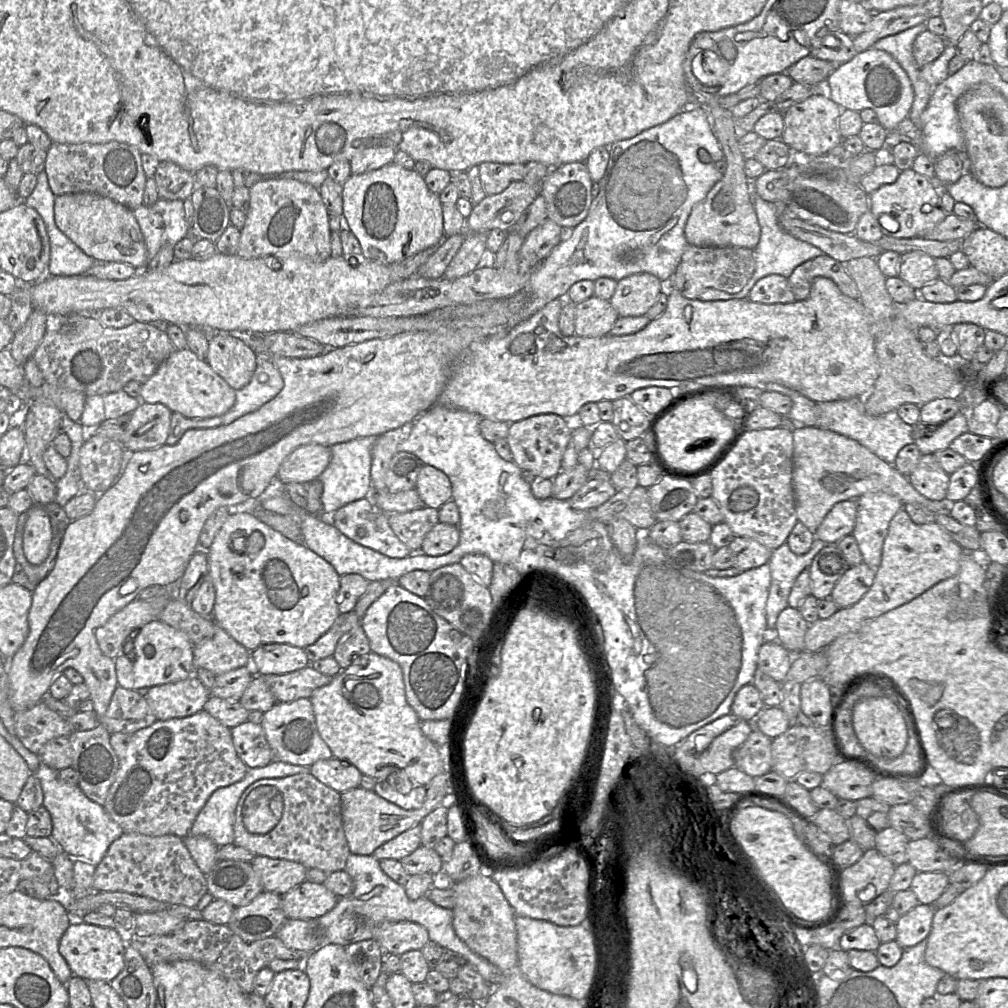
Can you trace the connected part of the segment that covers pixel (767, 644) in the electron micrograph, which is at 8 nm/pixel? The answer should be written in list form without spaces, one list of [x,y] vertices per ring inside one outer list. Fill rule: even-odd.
[[[765,641],[758,653],[757,669],[778,683],[783,683],[790,669],[793,655],[779,641]]]

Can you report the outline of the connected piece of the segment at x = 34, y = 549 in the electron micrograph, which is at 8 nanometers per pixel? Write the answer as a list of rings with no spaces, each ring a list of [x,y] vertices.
[[[33,505],[28,510],[24,526],[23,551],[32,565],[42,564],[49,555],[52,541],[50,518],[44,506]]]

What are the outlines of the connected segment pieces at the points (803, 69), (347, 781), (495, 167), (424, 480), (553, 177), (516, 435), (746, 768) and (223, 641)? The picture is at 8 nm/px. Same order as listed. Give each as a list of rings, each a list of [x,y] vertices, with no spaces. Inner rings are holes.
[[[808,55],[789,67],[786,73],[794,82],[819,86],[826,84],[827,78],[838,65]]]
[[[334,757],[312,764],[310,774],[339,793],[360,787],[362,778],[362,773],[354,765]]]
[[[483,162],[479,165],[483,189],[487,196],[504,191],[512,182],[522,181],[525,165],[521,163]]]
[[[431,465],[422,466],[415,490],[426,507],[439,509],[452,500],[452,486],[448,476]]]
[[[584,161],[569,162],[552,168],[542,183],[540,195],[544,197],[548,218],[570,231],[581,223],[589,212],[593,200],[593,180]]]
[[[547,413],[510,423],[506,440],[513,455],[513,462],[521,470],[532,472],[535,477],[554,479],[561,471],[561,460],[571,438],[573,421]]]
[[[753,728],[746,741],[734,752],[734,767],[753,778],[770,772],[772,740]]]
[[[216,624],[212,637],[194,644],[193,665],[195,670],[203,668],[219,676],[251,666],[251,652]]]

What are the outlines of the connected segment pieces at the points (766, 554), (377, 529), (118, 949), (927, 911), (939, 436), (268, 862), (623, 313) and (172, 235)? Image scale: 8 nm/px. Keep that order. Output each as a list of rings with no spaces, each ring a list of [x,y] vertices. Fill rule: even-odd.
[[[735,536],[729,547],[735,554],[735,565],[733,567],[742,571],[769,563],[773,551],[747,536]]]
[[[370,496],[344,505],[335,511],[330,517],[330,522],[342,534],[353,542],[371,548],[391,558],[405,558],[412,554],[411,550],[403,544],[395,535],[388,523],[388,513],[383,512],[371,499]],[[363,527],[367,534],[364,537],[357,535],[357,530]]]
[[[82,922],[69,925],[60,939],[59,952],[73,975],[85,980],[111,982],[124,967],[126,945],[126,934],[123,932]]]
[[[918,904],[896,923],[896,942],[907,949],[927,939],[934,917],[934,906]]]
[[[960,411],[954,417],[937,426],[920,423],[914,426],[913,439],[922,455],[934,454],[949,448],[950,443],[968,432],[967,412]]]
[[[256,856],[250,863],[259,876],[264,891],[279,896],[307,881],[307,868],[298,862]]]
[[[651,273],[631,274],[618,281],[609,300],[620,317],[643,316],[665,290],[665,283]]]
[[[159,198],[153,206],[142,204],[133,209],[133,213],[144,237],[148,261],[163,245],[170,244],[174,247],[191,229],[182,200]]]

